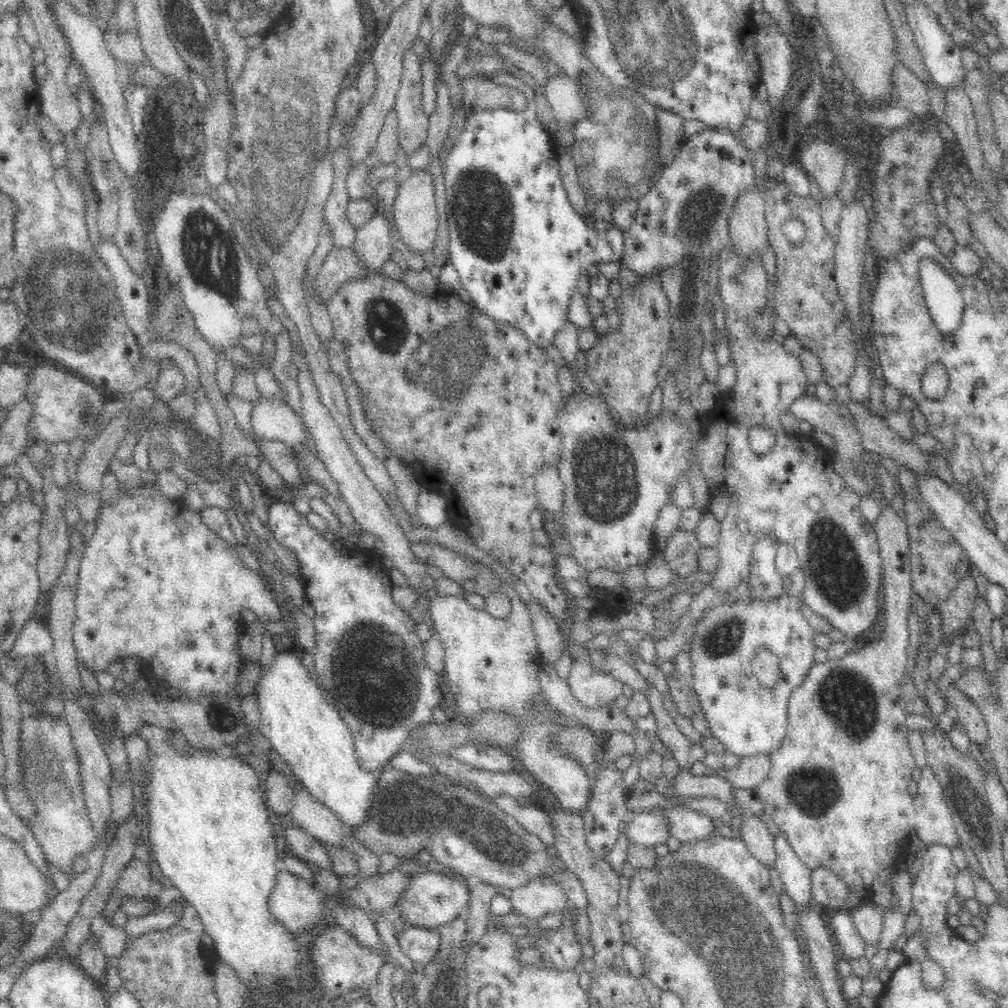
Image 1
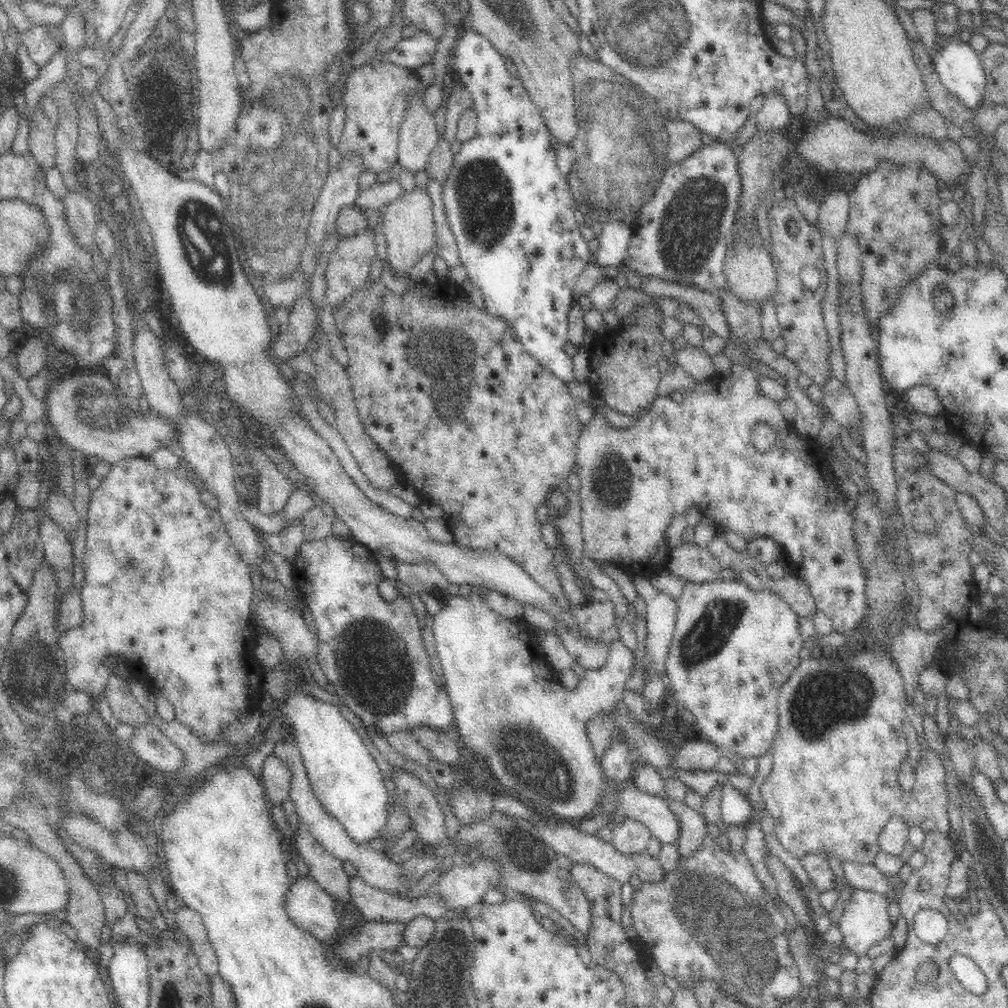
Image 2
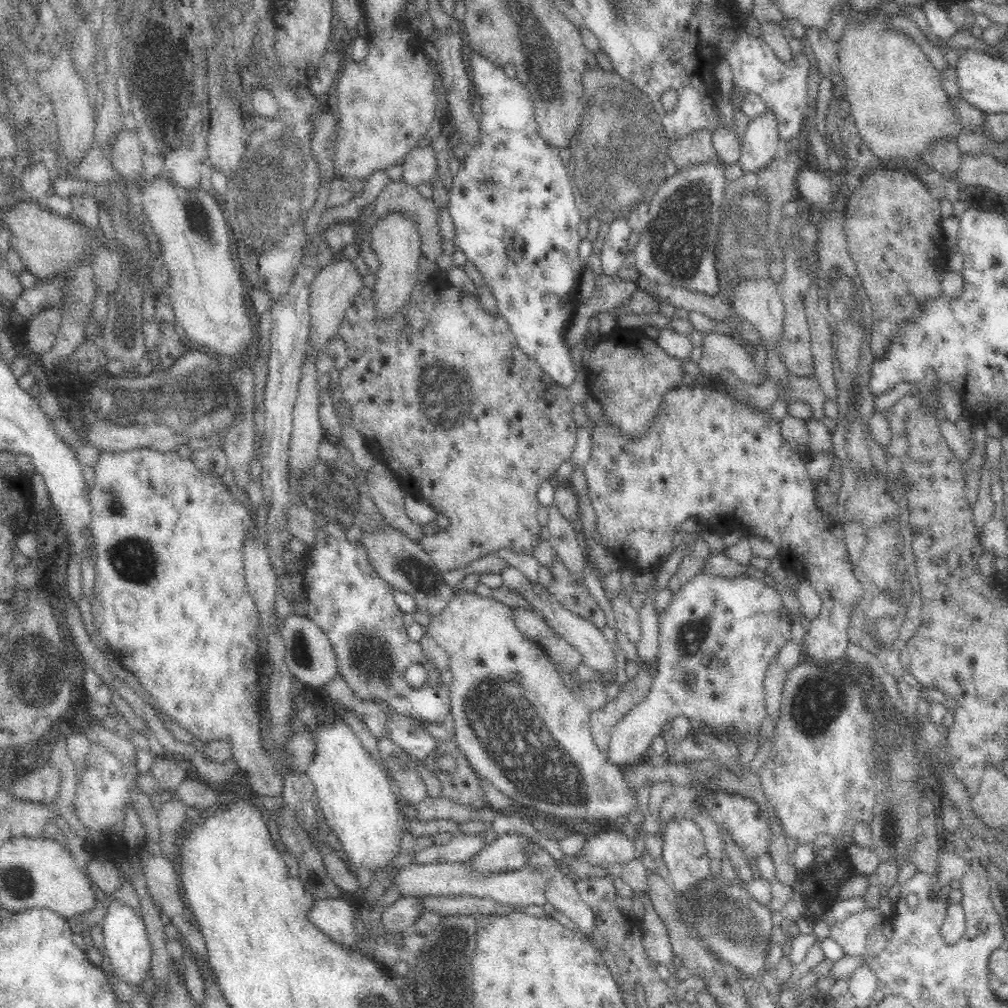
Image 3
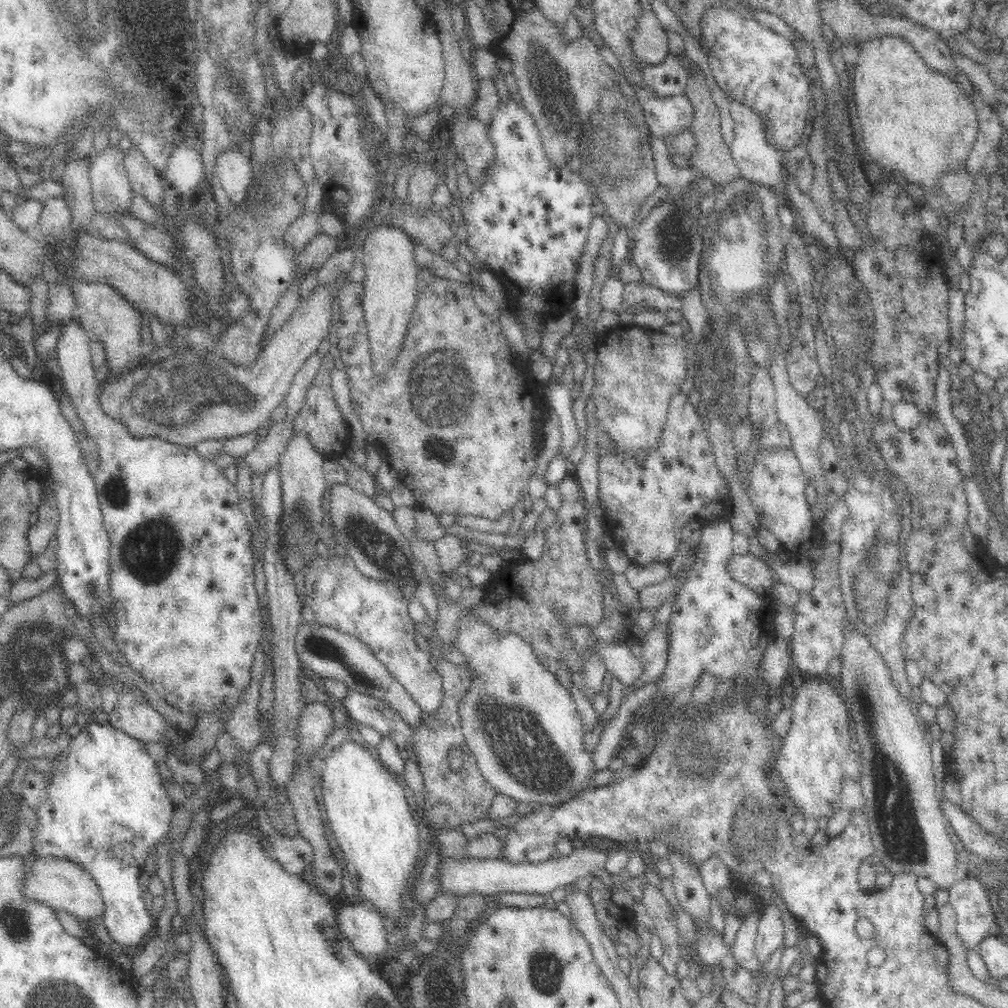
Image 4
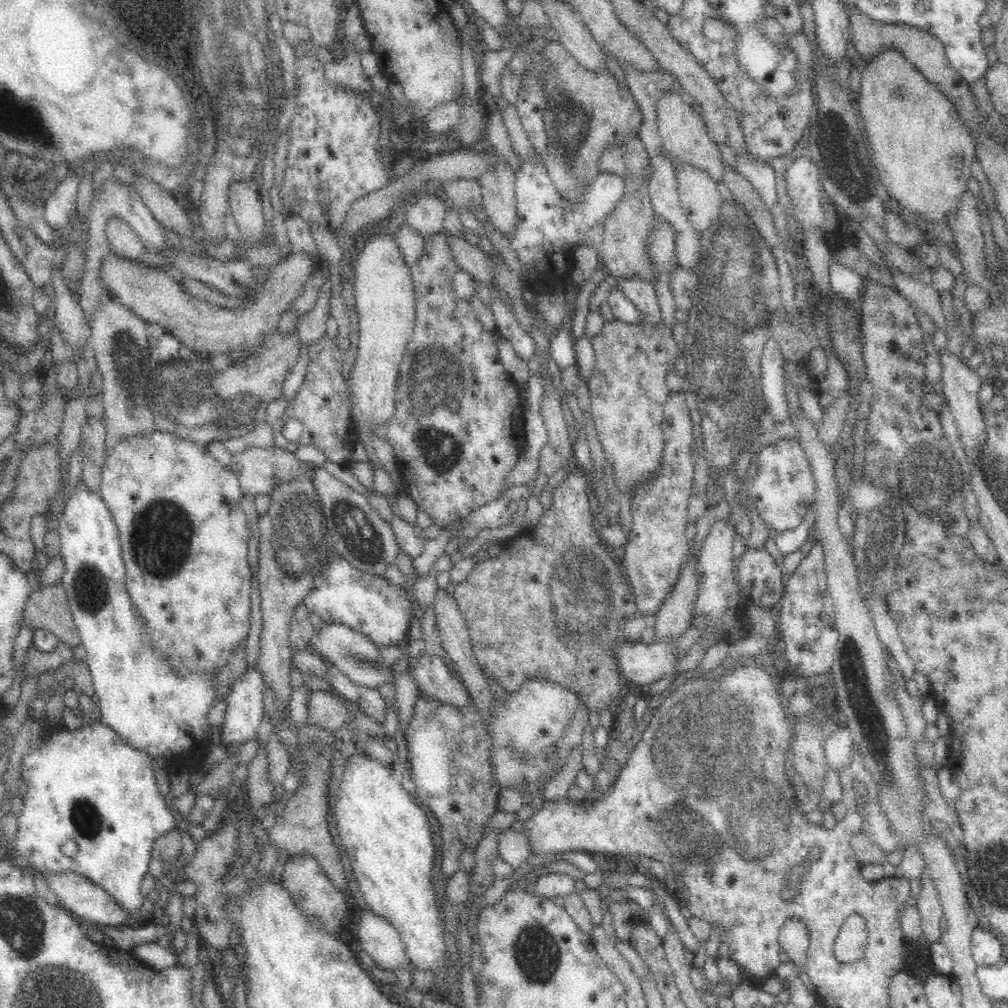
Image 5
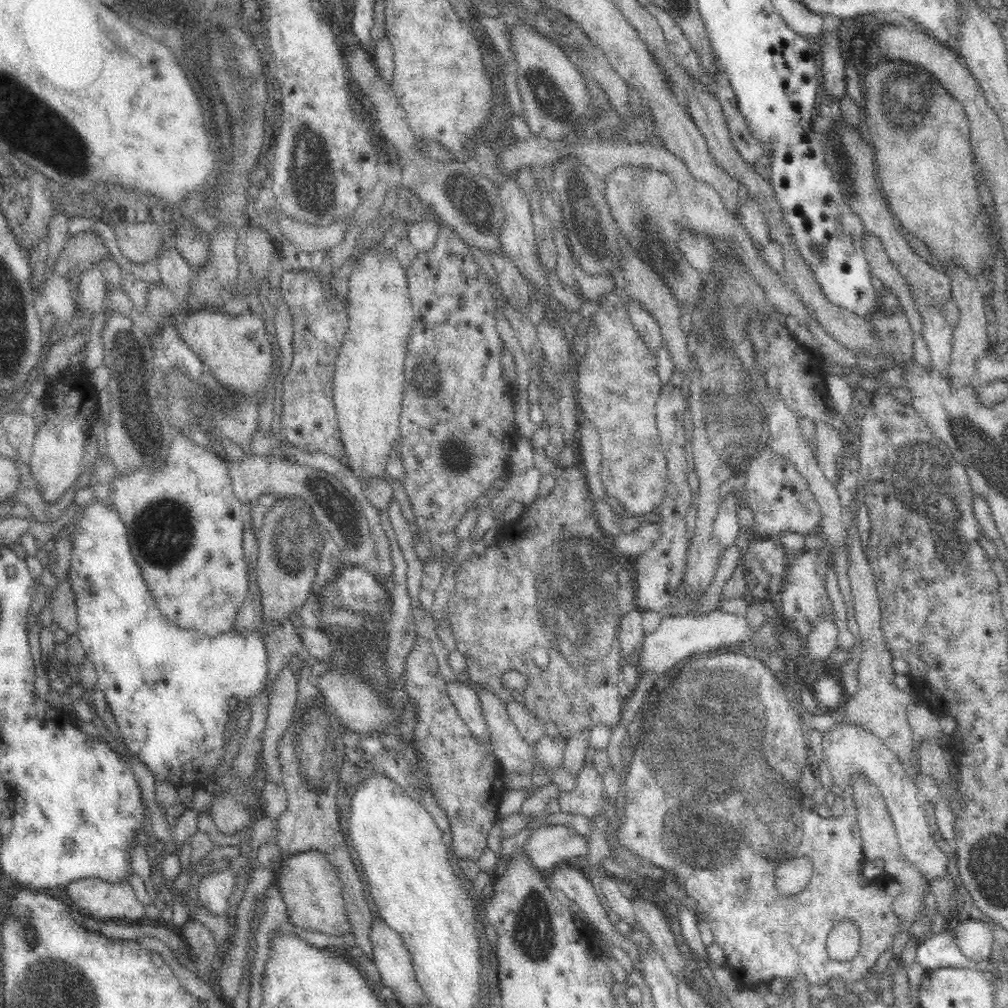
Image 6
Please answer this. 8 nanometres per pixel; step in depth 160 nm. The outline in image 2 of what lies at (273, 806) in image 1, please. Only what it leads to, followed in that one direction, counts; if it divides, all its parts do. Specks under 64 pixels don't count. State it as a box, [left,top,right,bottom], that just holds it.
[260,755,290,806]

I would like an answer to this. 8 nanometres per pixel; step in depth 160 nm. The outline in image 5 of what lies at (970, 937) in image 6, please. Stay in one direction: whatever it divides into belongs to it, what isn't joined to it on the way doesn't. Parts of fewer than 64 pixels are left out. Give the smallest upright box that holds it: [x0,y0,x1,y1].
[971,927,1005,968]

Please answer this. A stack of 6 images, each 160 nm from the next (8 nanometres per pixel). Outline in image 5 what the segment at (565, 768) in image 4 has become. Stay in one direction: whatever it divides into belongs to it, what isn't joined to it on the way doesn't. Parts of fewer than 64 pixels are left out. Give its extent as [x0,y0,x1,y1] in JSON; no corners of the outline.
[480,676,580,796]

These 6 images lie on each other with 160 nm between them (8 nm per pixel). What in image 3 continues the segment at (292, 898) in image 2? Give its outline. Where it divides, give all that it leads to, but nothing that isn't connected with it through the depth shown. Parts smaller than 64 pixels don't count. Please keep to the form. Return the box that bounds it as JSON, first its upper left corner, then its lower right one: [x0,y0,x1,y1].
[308,898,361,948]

